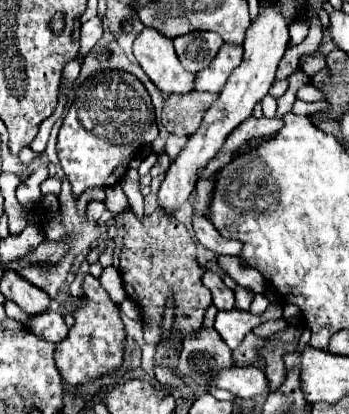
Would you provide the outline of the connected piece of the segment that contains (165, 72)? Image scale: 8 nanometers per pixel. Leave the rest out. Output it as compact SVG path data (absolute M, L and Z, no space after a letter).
M144 28L134 40L134 56L148 78L164 92L186 94L194 86L194 74L186 72L174 52L172 38Z

